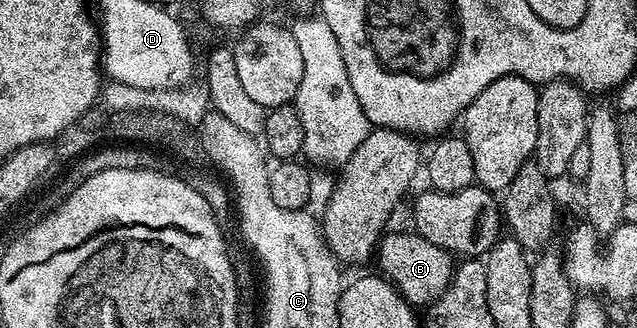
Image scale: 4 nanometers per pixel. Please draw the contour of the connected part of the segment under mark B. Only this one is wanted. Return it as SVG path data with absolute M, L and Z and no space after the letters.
M417 231L410 233L387 232L378 243L376 262L386 280L393 283L408 304L415 307L429 307L444 295L450 286L456 268L455 258L444 247L436 247L436 243L428 243Z

